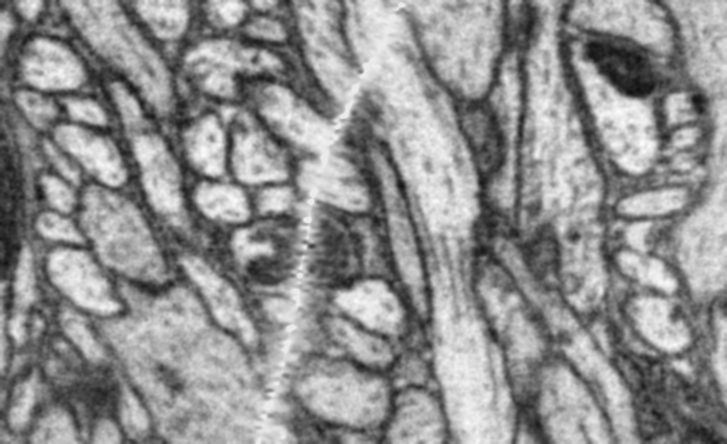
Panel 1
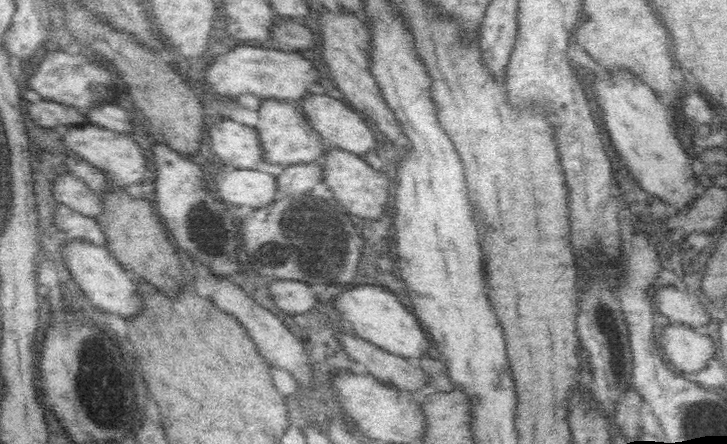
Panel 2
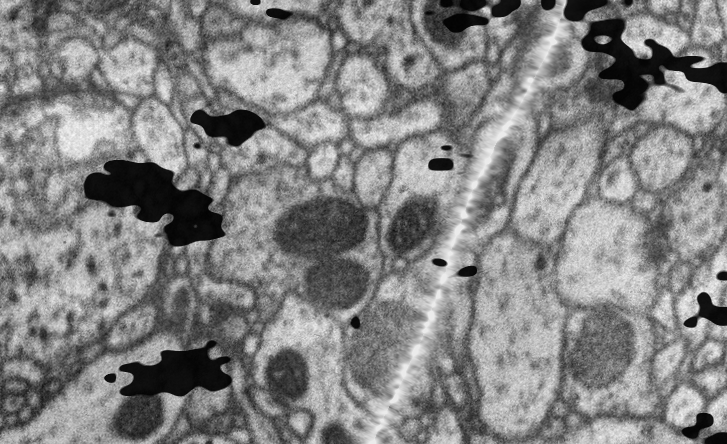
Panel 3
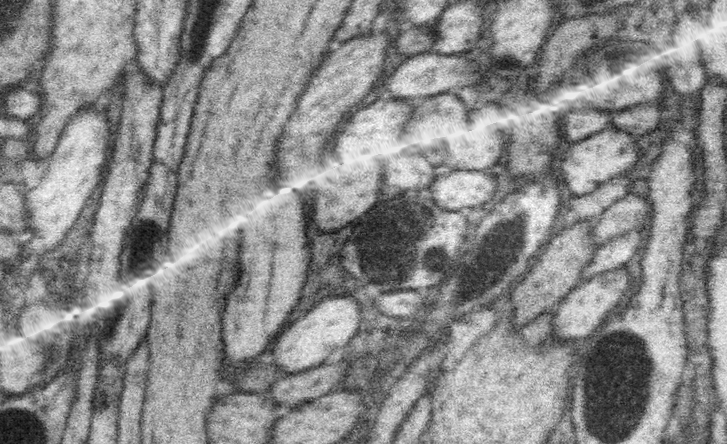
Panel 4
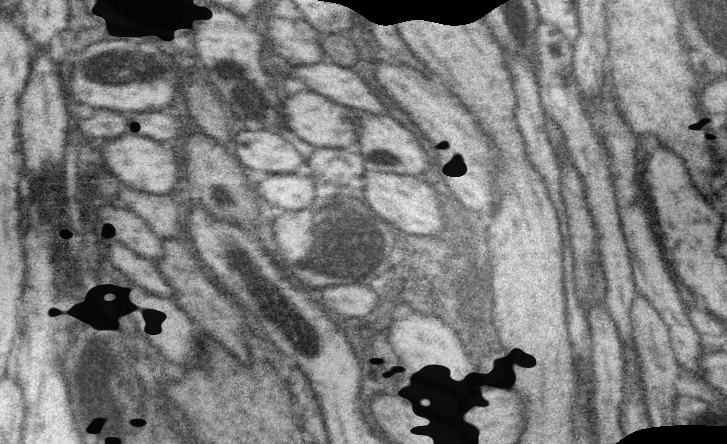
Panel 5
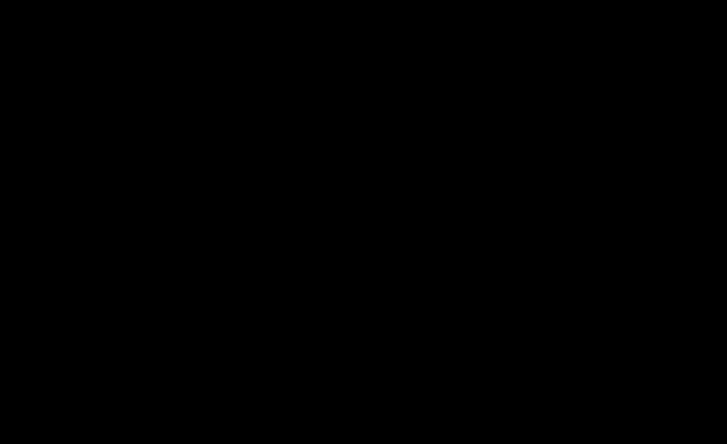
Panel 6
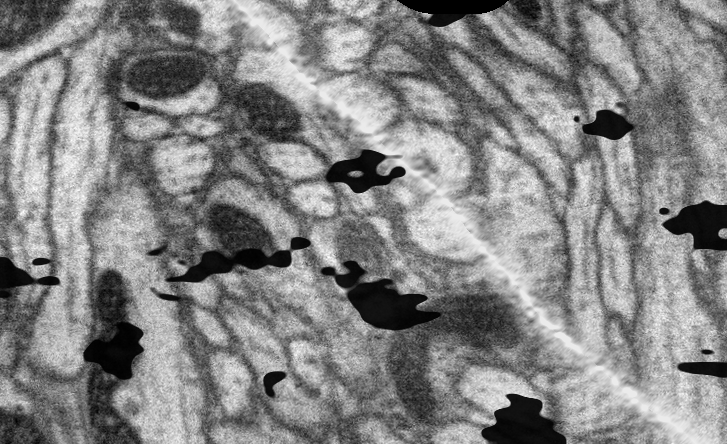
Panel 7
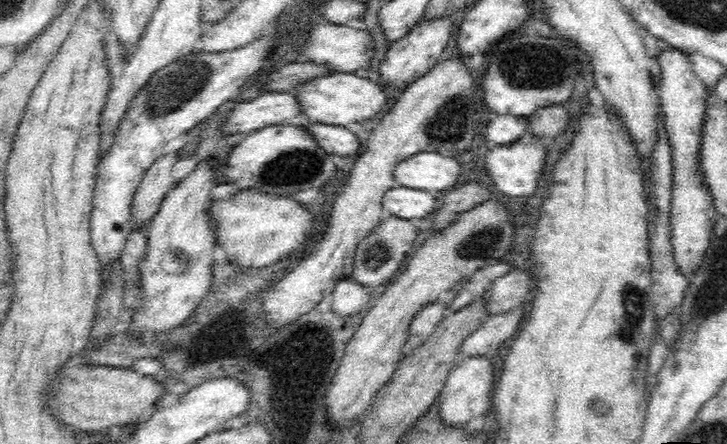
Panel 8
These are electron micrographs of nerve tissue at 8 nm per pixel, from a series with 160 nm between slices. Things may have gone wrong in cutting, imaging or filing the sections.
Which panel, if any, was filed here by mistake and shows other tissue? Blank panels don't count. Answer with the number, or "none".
3

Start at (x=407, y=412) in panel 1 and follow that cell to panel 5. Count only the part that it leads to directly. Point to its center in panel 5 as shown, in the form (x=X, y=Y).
(x=491, y=420)

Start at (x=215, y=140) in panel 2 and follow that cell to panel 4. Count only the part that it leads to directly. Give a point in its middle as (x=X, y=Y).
(x=479, y=149)

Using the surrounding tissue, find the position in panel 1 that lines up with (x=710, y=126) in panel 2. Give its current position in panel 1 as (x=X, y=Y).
(x=706, y=121)

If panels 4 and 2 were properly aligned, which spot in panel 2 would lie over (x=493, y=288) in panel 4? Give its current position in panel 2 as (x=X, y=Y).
(x=222, y=279)

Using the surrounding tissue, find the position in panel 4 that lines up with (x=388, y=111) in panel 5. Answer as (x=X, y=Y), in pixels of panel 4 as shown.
(x=345, y=105)

